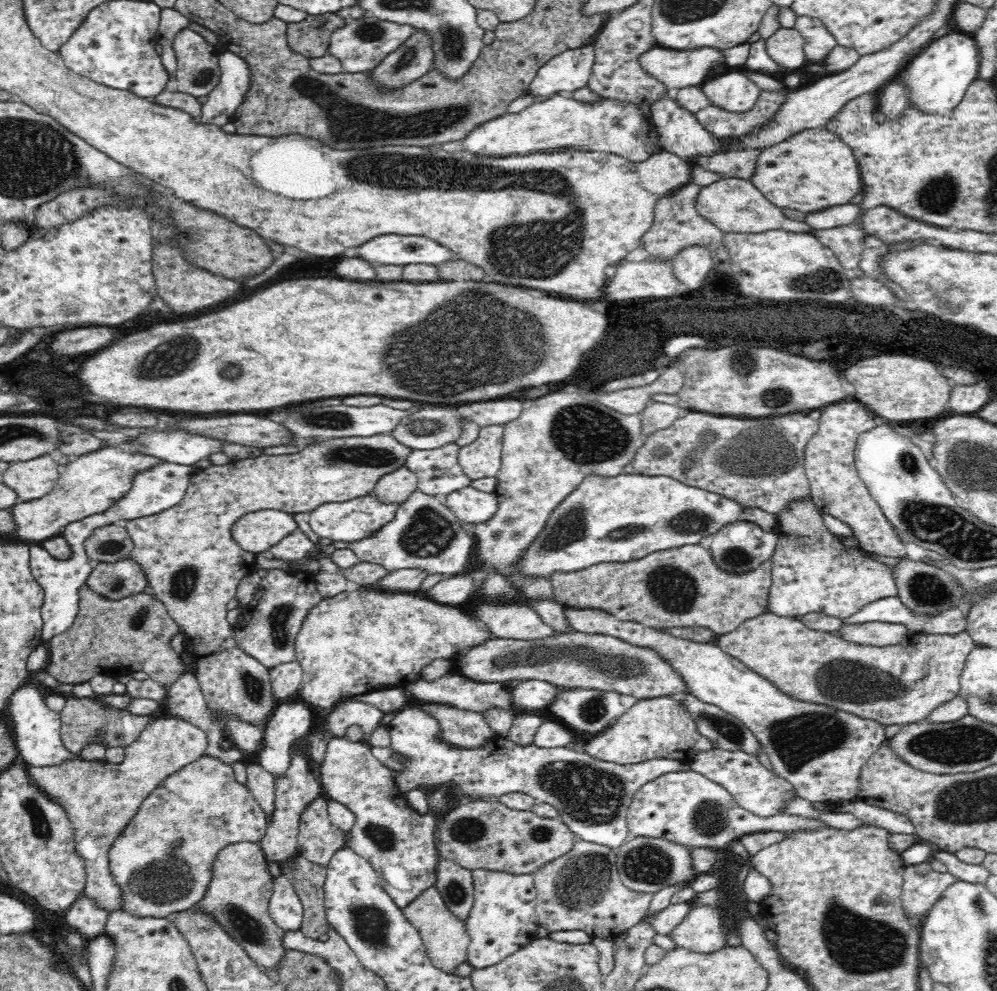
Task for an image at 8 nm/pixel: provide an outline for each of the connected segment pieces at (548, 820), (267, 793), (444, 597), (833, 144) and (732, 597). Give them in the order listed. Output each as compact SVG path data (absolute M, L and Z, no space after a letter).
M476 799L454 806L437 827L439 856L471 870L533 873L572 850L578 838L558 817L541 817L530 811L508 808L499 800Z
M260 764L247 766L247 787L256 802L264 809L266 820L271 821L275 809L275 778Z
M482 571L468 573L466 576L442 578L426 592L428 599L437 603L455 606L473 599L478 582L481 582Z
M822 127L800 132L786 142L760 150L754 174L748 180L772 204L804 213L848 204L864 189L859 164L852 149Z
M700 544L660 551L642 560L624 564L598 563L576 572L555 572L550 581L557 602L578 610L602 610L620 621L636 622L653 629L704 627L716 636L736 630L746 620L768 612L768 595L772 584L772 560L738 575L724 572L714 564L709 550Z

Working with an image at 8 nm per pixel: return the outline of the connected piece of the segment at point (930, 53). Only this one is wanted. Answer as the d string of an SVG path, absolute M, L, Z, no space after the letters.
M953 32L938 38L928 47L916 55L900 72L903 75L903 82L909 88L909 100L913 106L917 106L919 110L930 115L946 115L950 114L954 106L960 104L960 100L964 98L968 86L979 78L979 48L977 42L973 40L971 34L962 32Z

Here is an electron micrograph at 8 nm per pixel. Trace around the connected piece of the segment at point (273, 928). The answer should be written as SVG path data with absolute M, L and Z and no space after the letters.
M241 842L224 847L216 857L212 867L212 878L204 898L194 907L211 914L228 934L248 953L254 963L271 975L282 968L287 950L283 945L285 930L280 928L269 915L269 900L273 891L273 878L267 870L268 862L258 843Z

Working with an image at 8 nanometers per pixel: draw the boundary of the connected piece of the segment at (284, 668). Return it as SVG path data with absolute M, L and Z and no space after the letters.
M298 661L279 664L271 668L272 696L278 704L288 696L297 695L303 679L303 670Z

